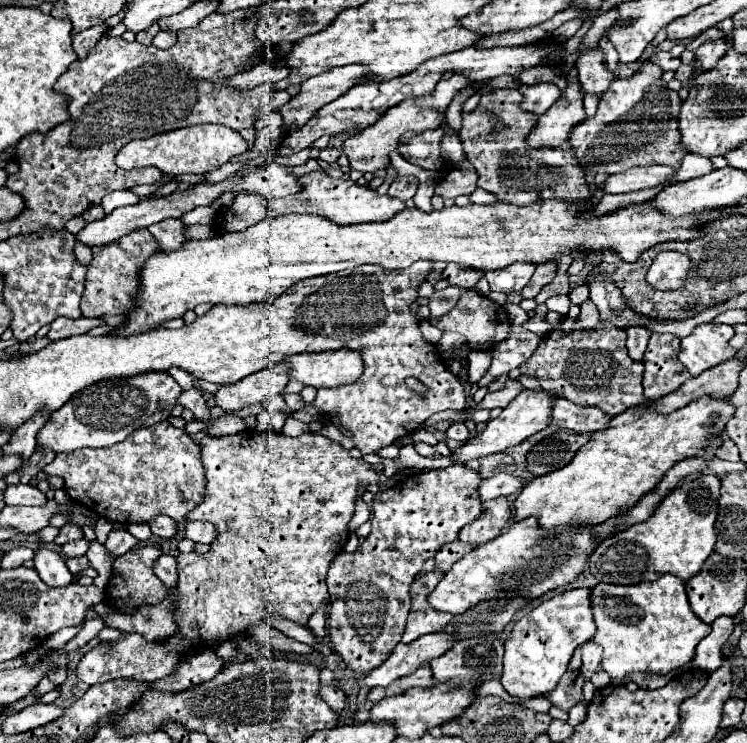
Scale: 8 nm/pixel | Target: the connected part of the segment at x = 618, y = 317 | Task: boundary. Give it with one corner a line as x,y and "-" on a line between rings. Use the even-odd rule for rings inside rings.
592,283
590,285
590,299
600,311
600,321
612,325
614,329
628,329
628,327
646,327
652,323
650,317
638,315
626,307
622,301
622,293
614,283

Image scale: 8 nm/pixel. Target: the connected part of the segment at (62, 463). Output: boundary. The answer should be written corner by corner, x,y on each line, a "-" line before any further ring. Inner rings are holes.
168,421
138,429
112,447
58,453
42,471
62,477
64,491
74,503
84,505
98,517
126,525
150,523
158,515
168,515
180,523
206,495
200,447
184,429
172,427

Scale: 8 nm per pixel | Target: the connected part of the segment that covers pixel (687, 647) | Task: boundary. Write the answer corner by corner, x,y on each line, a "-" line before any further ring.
666,573
654,583
640,583
640,585
598,583
592,589
592,603
594,603
594,621
598,627
592,641
604,649
602,669
614,679
614,683
620,683
620,679
626,677
628,673
644,671
644,673
666,675
672,669
686,665
694,657
696,645
710,633
710,625
700,621
690,609
684,591
684,581
678,579
676,575

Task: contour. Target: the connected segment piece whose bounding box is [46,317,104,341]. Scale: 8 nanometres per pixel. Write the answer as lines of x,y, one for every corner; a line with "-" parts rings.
58,317
54,323
52,323
52,329
48,331
48,339
50,341
58,341
58,339
66,339
66,337
74,337
74,335
82,335
82,333
88,333
90,329
102,325
104,321
102,319
86,319
86,317
80,317
80,319
66,319
66,317

